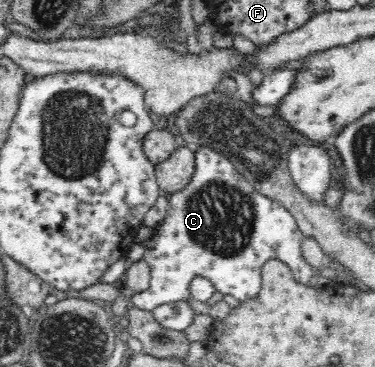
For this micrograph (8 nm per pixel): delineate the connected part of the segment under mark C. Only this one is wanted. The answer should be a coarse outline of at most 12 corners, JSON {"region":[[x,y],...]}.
{"region":[[195,148],[129,306],[187,301],[196,276],[246,301],[261,267],[314,269],[291,213]]}

